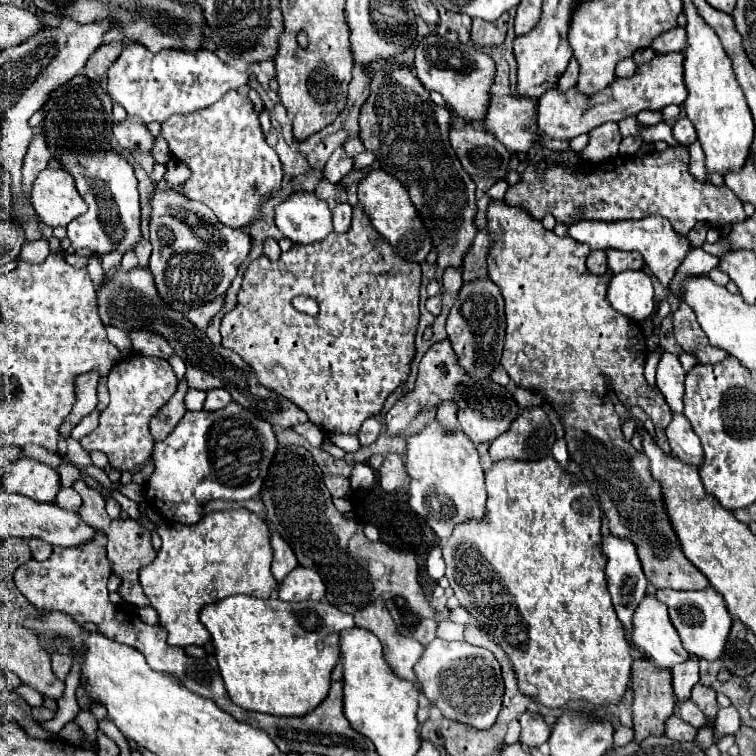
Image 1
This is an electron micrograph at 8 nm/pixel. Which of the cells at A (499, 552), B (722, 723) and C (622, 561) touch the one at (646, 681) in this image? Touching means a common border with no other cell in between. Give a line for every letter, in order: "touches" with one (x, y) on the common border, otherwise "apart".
A: touches (631, 671)
B: apart
C: touches (643, 657)

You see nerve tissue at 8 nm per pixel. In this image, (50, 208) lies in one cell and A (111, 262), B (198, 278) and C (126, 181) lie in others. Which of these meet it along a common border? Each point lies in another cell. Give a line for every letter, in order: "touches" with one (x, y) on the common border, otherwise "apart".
A: apart
B: apart
C: touches (76, 189)

